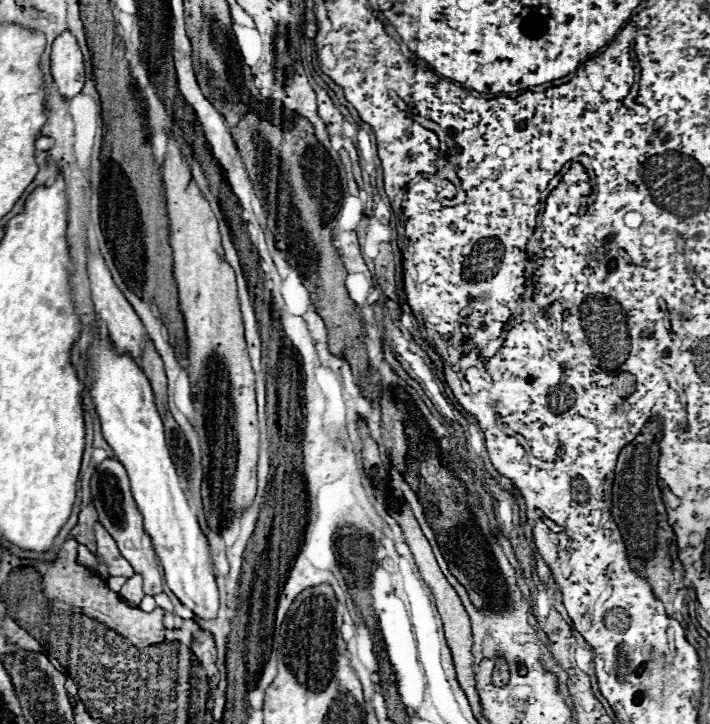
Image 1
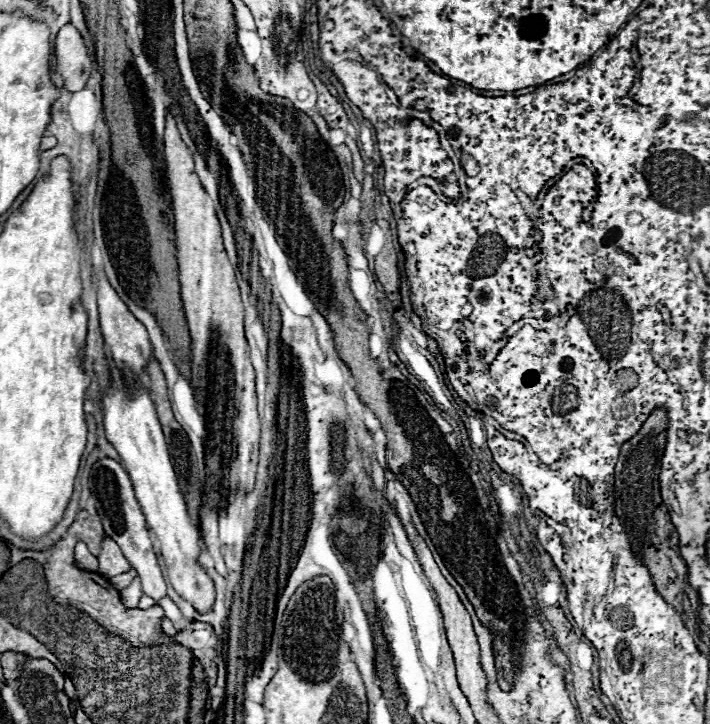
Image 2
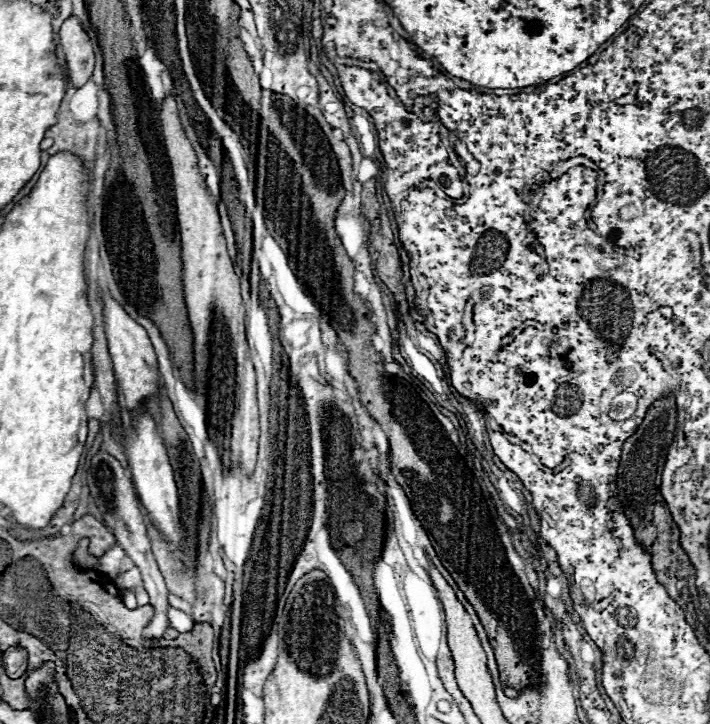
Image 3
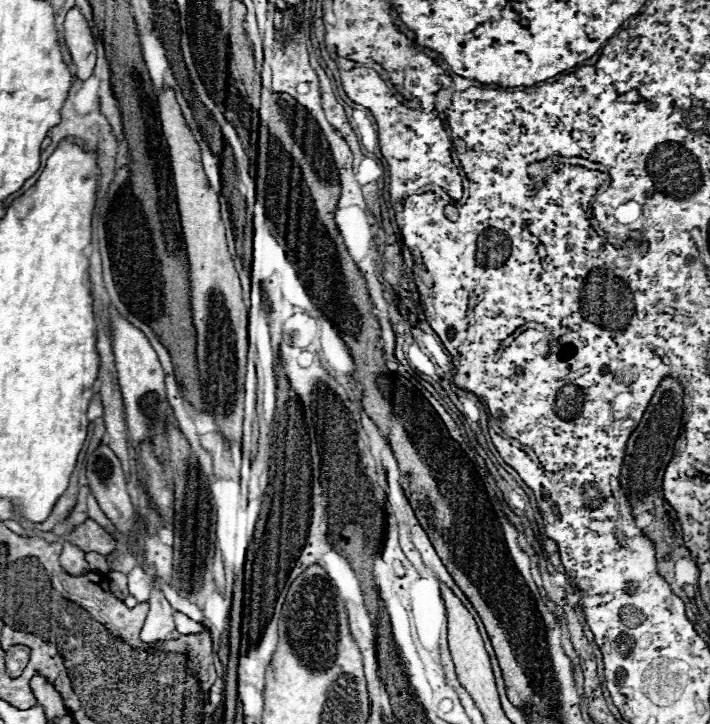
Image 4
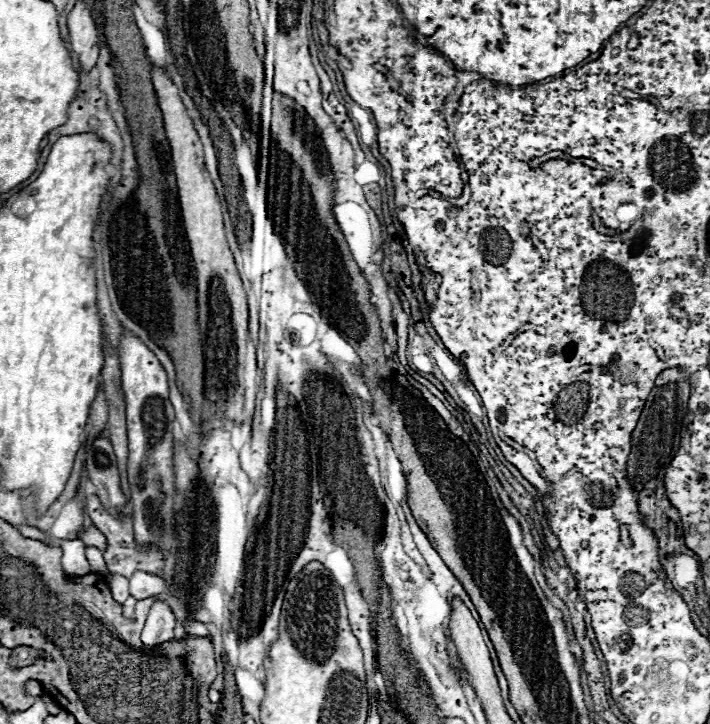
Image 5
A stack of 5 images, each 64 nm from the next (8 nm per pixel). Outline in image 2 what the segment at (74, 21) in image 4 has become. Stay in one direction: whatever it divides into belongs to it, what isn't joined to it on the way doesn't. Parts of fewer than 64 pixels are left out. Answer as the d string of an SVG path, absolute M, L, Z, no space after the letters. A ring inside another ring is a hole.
M66 24L54 42L54 54L56 54L56 72L62 78L62 88L68 92L78 92L86 86L86 80L90 76L92 58L86 52L86 46L82 42L80 32Z

